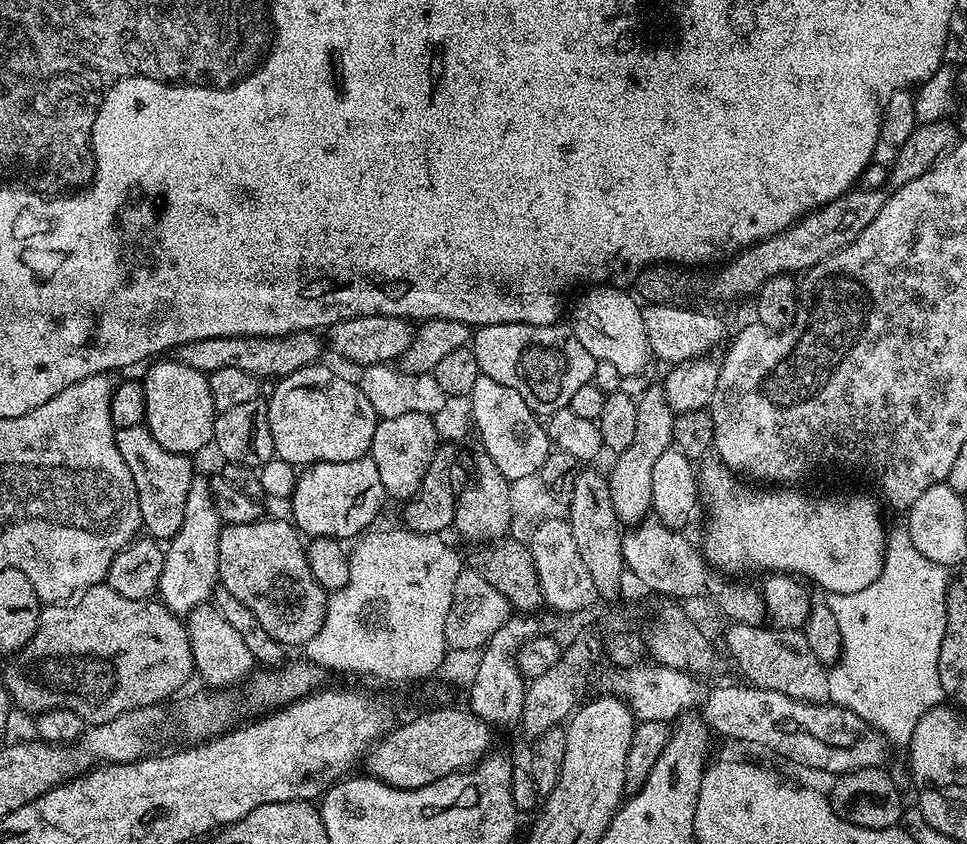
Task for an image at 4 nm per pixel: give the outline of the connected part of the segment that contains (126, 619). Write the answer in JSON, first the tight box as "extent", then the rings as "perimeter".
{"extent":[2,582,194,726],"perimeter":[[[107,582],[96,584],[92,588],[86,589],[86,591],[79,593],[71,602],[44,604],[40,609],[40,621],[36,627],[36,633],[30,638],[28,645],[15,653],[11,660],[12,665],[5,670],[2,682],[8,687],[8,695],[15,707],[17,704],[22,711],[32,712],[32,714],[39,714],[44,711],[54,710],[55,708],[65,708],[66,710],[76,712],[92,726],[108,724],[114,718],[118,718],[118,714],[129,712],[135,708],[151,708],[159,705],[161,702],[164,702],[160,700],[174,695],[191,676],[194,676],[192,647],[190,646],[190,638],[188,637],[185,621],[173,614],[159,599],[135,600],[134,598],[122,598],[122,594],[118,594],[118,590],[111,588]]]}

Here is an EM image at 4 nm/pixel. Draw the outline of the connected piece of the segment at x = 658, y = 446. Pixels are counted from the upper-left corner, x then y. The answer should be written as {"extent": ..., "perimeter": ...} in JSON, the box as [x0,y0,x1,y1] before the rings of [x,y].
{"extent":[607,387,676,526],"perimeter":[[[645,387],[643,394],[636,400],[636,406],[637,425],[634,440],[624,452],[615,457],[616,465],[613,466],[612,472],[607,473],[610,498],[614,498],[616,517],[624,526],[635,526],[640,521],[649,519],[652,510],[650,474],[654,470],[654,462],[658,462],[658,457],[667,448],[672,447],[672,435],[676,421],[672,408],[666,402],[663,387]]]}

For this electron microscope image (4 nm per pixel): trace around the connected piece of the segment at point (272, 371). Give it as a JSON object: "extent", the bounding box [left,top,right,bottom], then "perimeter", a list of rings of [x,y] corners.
{"extent":[174,331,322,378],"perimeter":[[[310,331],[291,332],[289,336],[202,338],[198,342],[179,344],[174,350],[174,359],[182,366],[190,366],[190,370],[198,370],[205,374],[214,370],[226,370],[226,366],[230,366],[234,370],[246,370],[246,374],[254,374],[258,378],[279,378],[288,376],[294,370],[302,370],[321,359],[322,340],[316,336],[319,335],[315,331]]]}

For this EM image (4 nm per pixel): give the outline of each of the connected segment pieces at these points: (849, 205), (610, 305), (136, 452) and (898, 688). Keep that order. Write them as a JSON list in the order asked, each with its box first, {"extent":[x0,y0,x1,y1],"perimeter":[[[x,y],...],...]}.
[{"extent":[708,190,889,300],"perimeter":[[[853,190],[830,204],[824,204],[819,210],[797,220],[785,232],[733,255],[729,264],[722,265],[720,272],[713,274],[708,284],[709,294],[716,300],[740,300],[743,296],[752,298],[770,278],[807,273],[815,264],[821,264],[838,254],[838,250],[850,246],[850,242],[854,242],[854,238],[858,238],[858,234],[862,234],[874,218],[878,218],[888,198],[889,193],[884,190]]]},{"extent":[570,286,652,377],"perimeter":[[[594,286],[585,292],[577,302],[570,321],[578,342],[595,360],[613,364],[623,377],[641,375],[652,355],[649,339],[646,338],[644,310],[639,301],[618,286]]]},{"extent":[116,424,194,542],"perimeter":[[[144,424],[116,429],[116,445],[134,478],[140,503],[140,523],[153,540],[167,542],[182,526],[183,507],[194,479],[192,464],[183,452],[171,452],[158,444]]]},{"extent":[826,530,950,745],"perimeter":[[[900,530],[900,532],[894,533],[893,536],[891,533],[887,537],[884,549],[884,565],[878,574],[878,578],[874,578],[874,582],[870,582],[870,586],[866,586],[866,590],[858,590],[854,594],[846,594],[845,596],[832,594],[827,597],[826,603],[830,606],[830,610],[834,610],[834,618],[838,618],[838,630],[842,634],[842,654],[840,655],[840,660],[828,674],[828,681],[830,682],[829,701],[840,708],[854,710],[854,714],[858,714],[858,718],[862,718],[862,722],[866,722],[872,728],[877,728],[887,738],[889,745],[908,745],[921,718],[931,708],[941,707],[945,703],[946,697],[942,690],[940,675],[938,674],[938,654],[942,650],[942,638],[946,634],[946,626],[948,625],[948,606],[950,603],[948,574],[950,572],[947,567],[938,565],[937,562],[932,562],[929,558],[926,558],[914,546],[910,540],[910,534],[906,530]]]}]

